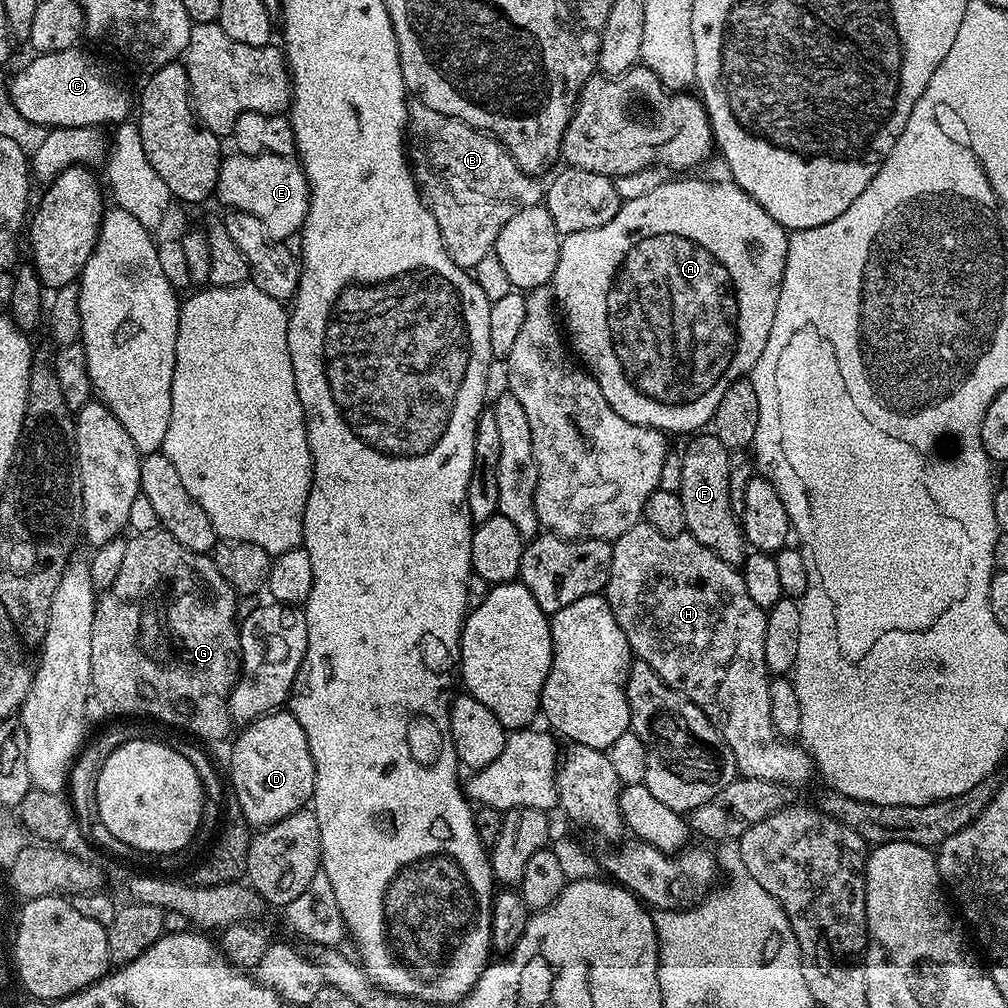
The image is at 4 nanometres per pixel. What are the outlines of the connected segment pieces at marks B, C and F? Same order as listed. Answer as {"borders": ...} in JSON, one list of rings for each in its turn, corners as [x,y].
{"borders":[[[[419,102],[413,103],[408,110],[408,127],[410,133],[410,143],[406,148],[406,155],[410,161],[410,167],[413,176],[416,177],[416,187],[420,189],[420,199],[424,201],[425,206],[430,210],[430,214],[434,218],[434,222],[438,226],[438,230],[442,234],[442,242],[445,250],[450,254],[450,258],[462,269],[475,270],[478,262],[482,262],[482,258],[486,258],[496,247],[496,239],[502,230],[502,226],[506,226],[506,222],[510,222],[510,218],[514,218],[514,214],[518,214],[527,208],[535,208],[543,201],[546,191],[543,183],[537,177],[532,176],[528,172],[523,172],[514,162],[514,158],[499,144],[499,141],[492,139],[487,132],[480,132],[476,128],[471,128],[466,122],[462,122],[458,118],[450,118],[446,114],[438,114],[438,110],[430,110],[424,104]]],[[[79,47],[67,48],[61,52],[46,52],[37,55],[33,64],[28,64],[12,80],[10,101],[18,114],[36,124],[43,124],[45,129],[60,127],[91,128],[98,124],[120,122],[128,112],[128,96],[87,56]]],[[[696,434],[680,460],[682,482],[680,501],[686,513],[687,535],[693,536],[706,550],[714,550],[722,562],[735,566],[743,565],[746,555],[744,529],[741,528],[737,513],[732,511],[730,502],[729,451],[713,434]]]]}

